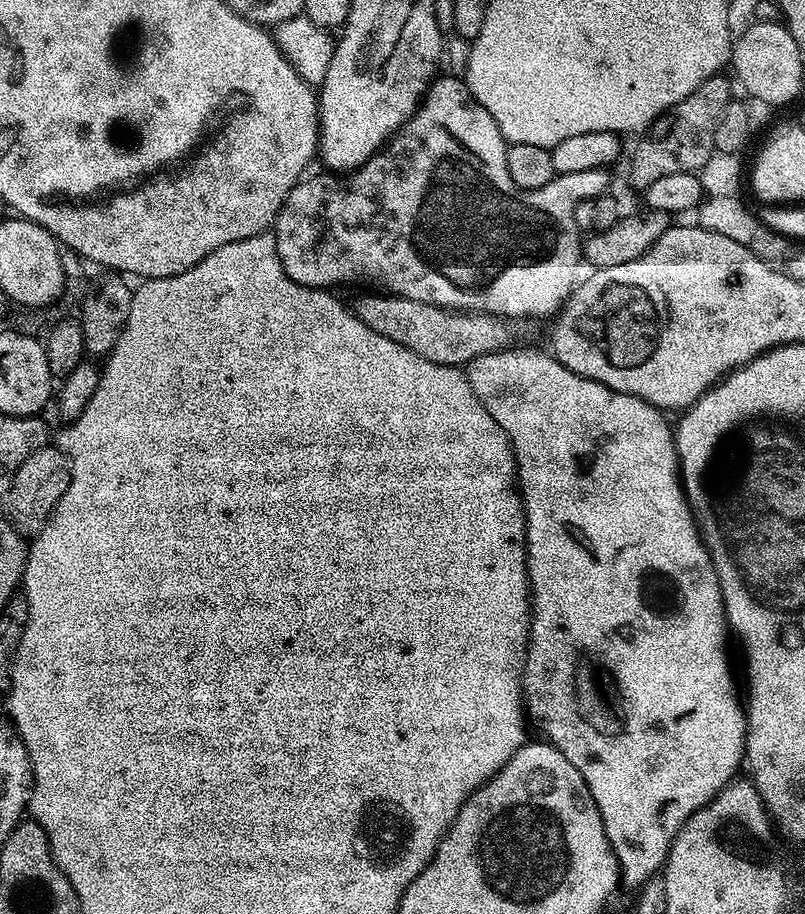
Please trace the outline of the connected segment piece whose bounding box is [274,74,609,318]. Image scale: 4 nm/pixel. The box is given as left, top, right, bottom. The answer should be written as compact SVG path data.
M452 74L447 75L433 79L416 113L403 124L400 131L379 152L373 154L364 163L363 168L357 168L347 174L312 176L309 180L304 178L295 184L274 223L274 235L282 266L286 274L294 278L294 282L311 288L332 290L335 289L335 284L373 284L376 287L373 289L383 290L385 293L402 298L410 298L414 302L426 302L439 308L450 308L454 312L485 312L491 316L509 318L548 315L551 317L559 313L565 300L572 295L572 291L582 279L582 271L580 272L582 233L580 227L574 222L574 210L578 210L578 202L596 200L609 191L607 176L609 173L603 168L561 172L538 190L518 188L514 178L510 178L510 170L506 166L508 144L498 130L498 122L490 118L486 106L476 101L463 79Z

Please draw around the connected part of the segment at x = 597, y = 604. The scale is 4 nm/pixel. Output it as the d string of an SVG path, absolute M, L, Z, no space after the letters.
M517 346L494 354L482 354L482 358L474 358L466 366L466 375L474 394L478 394L482 406L486 406L486 410L490 410L490 418L494 418L494 422L498 422L498 426L502 426L502 430L508 435L508 441L512 444L512 452L516 456L518 491L520 499L524 501L524 533L526 534L526 546L528 547L528 582L530 585L530 607L532 609L532 627L528 629L528 654L524 658L524 674L522 677L524 707L527 719L533 725L536 723L544 731L543 739L547 743L553 744L562 754L566 754L566 758L570 758L570 762L574 762L578 774L582 774L582 778L598 806L598 814L604 823L606 838L610 842L617 860L620 861L620 879L625 885L628 883L633 890L636 890L649 883L655 877L652 876L655 872L657 875L663 869L668 858L668 849L672 847L672 839L677 836L686 821L698 809L711 802L739 773L736 771L739 770L740 764L742 768L745 763L746 712L742 707L741 697L740 700L736 697L736 684L732 681L732 668L728 665L728 652L724 649L724 643L727 642L728 636L730 640L730 629L724 614L724 599L720 593L718 574L712 565L708 547L704 545L704 539L700 536L700 529L696 527L696 518L692 515L691 506L688 505L688 497L684 494L684 485L680 478L680 459L676 453L676 437L673 425L671 423L668 425L668 420L664 417L667 415L642 398L634 398L630 394L615 392L606 386L602 386L602 382L594 382L590 378L582 378L578 374L574 374L574 370L562 366L562 362L558 362L551 351L539 352L536 348L528 347Z

